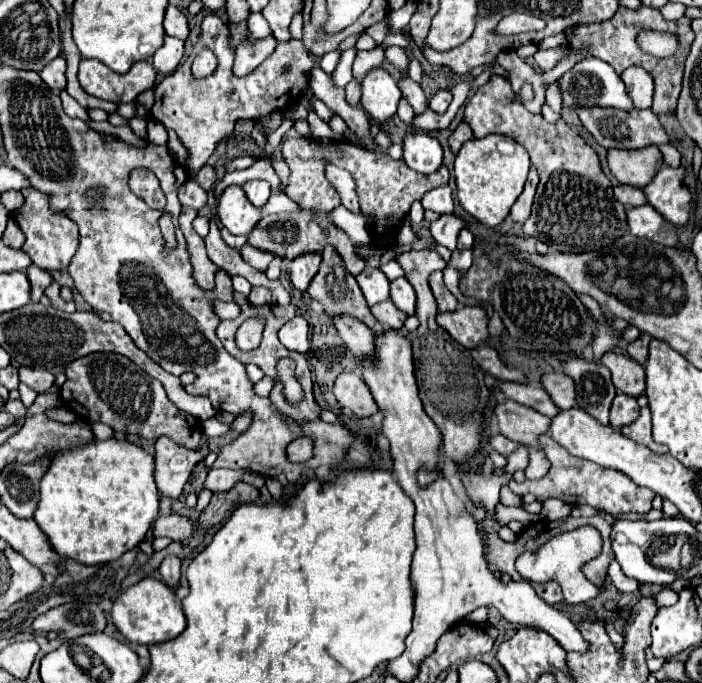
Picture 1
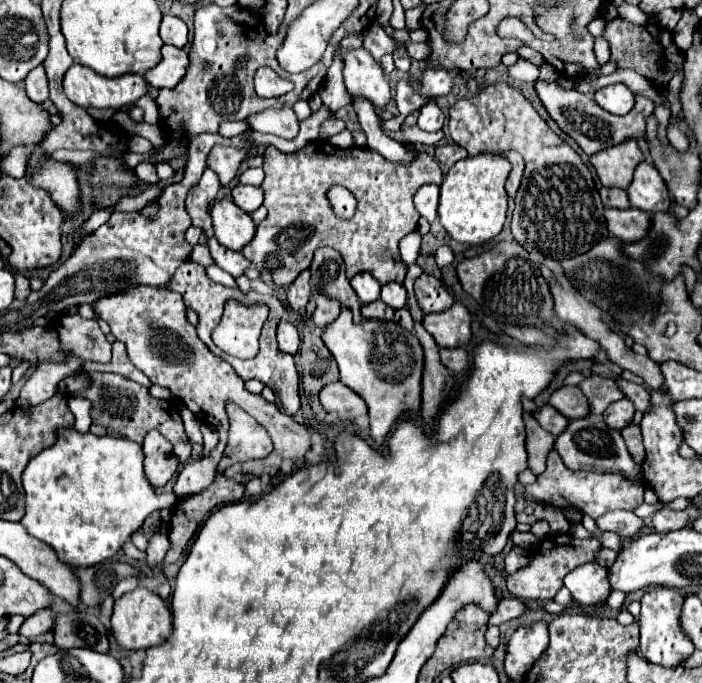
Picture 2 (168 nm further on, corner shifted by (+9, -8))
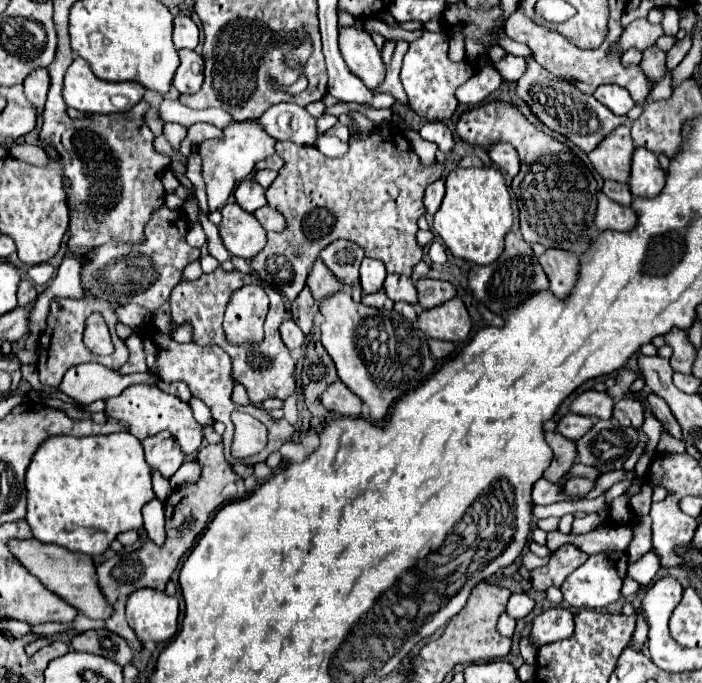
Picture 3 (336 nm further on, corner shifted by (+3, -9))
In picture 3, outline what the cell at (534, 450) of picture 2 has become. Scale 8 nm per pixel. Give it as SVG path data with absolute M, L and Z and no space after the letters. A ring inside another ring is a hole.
M545 432L545 440L551 446L555 456L553 456L551 466L545 470L543 478L549 482L557 482L557 480L561 480L561 476L565 476L565 470L569 470L577 458L575 442L567 440L559 432Z

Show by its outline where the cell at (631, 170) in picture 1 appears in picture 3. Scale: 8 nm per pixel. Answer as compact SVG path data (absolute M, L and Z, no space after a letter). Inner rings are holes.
M625 124L621 128L615 128L593 152L589 152L589 160L603 176L603 180L625 184L631 176L633 152L635 144L631 138L631 124Z

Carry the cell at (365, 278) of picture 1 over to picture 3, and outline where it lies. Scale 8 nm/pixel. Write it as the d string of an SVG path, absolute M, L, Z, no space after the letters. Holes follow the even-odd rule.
M365 258L363 264L361 264L361 288L363 288L363 294L379 292L383 288L385 276L387 276L385 266L379 260Z

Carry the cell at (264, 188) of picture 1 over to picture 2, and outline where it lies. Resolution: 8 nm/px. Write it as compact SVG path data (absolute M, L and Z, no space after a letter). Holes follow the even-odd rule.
M235 185L233 187L233 201L237 207L241 207L245 213L253 213L263 203L263 191L255 185Z

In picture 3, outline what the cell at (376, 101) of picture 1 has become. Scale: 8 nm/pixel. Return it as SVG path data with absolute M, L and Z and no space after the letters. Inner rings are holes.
M355 28L339 30L339 50L349 70L361 78L367 88L375 90L383 84L385 64L381 60L379 48L367 32Z

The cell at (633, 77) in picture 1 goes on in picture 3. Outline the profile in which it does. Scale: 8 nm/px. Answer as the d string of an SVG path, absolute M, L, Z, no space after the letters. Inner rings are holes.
M609 84L609 86L599 86L599 88L593 92L593 96L595 96L603 106L607 106L613 114L617 114L617 116L625 116L625 114L635 106L635 102L633 102L633 98L629 96L629 92L627 92L625 88L621 88L621 86L613 86L613 84Z

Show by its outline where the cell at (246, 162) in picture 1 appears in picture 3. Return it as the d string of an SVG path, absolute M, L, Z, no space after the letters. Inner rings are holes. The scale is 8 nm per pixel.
M275 154L265 160L258 162L255 166L255 169L256 170L270 169L279 171L283 167L283 164L284 160Z

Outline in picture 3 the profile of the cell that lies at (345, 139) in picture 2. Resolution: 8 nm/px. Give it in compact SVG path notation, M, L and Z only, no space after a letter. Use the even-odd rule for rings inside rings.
M321 134L321 140L317 140L315 144L325 156L343 156L349 148L347 142L341 142L339 138L335 136L327 136L327 134Z

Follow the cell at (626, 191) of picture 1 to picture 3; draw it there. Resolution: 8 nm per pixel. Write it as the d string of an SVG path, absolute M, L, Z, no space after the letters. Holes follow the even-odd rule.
M607 180L603 186L603 194L621 206L631 206L631 202L633 202L633 196L631 196L627 184L617 184L617 182Z

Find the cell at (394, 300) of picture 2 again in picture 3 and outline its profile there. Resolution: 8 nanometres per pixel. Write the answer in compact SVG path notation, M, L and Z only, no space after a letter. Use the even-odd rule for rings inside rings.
M387 274L383 290L393 302L403 300L403 302L409 302L409 304L417 304L417 290L415 290L415 284L413 284L413 280L409 276Z

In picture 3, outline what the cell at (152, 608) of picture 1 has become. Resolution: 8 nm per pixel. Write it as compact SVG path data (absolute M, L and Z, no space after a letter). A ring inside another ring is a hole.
M143 588L129 596L125 614L141 642L167 642L177 632L179 602L161 590Z

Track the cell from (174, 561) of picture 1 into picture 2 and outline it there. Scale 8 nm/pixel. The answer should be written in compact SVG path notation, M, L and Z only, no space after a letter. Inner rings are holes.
M155 533L151 539L149 539L149 545L147 545L147 565L149 567L155 567L155 565L161 565L163 559L165 559L165 553L169 549L169 539L163 535L163 533Z

